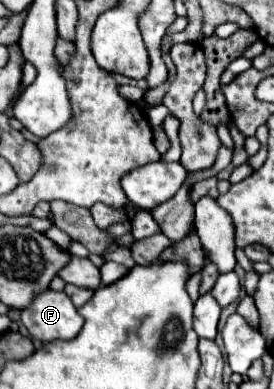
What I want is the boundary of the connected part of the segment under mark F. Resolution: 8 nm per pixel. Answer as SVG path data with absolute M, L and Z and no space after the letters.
M51 289L37 295L35 301L21 311L21 323L27 327L33 339L43 343L73 339L83 327L83 319L71 299L65 293Z

